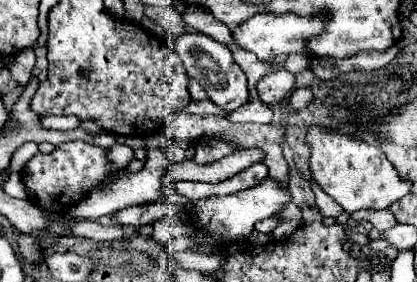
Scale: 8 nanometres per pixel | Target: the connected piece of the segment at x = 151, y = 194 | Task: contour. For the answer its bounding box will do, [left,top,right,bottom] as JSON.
[68,143,194,219]

